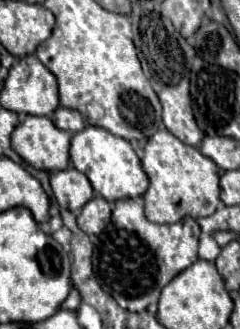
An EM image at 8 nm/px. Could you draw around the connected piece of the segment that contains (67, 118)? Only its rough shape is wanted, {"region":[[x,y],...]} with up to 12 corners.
{"region":[[66,107],[50,115],[58,129],[78,133],[86,127],[84,117]]}

